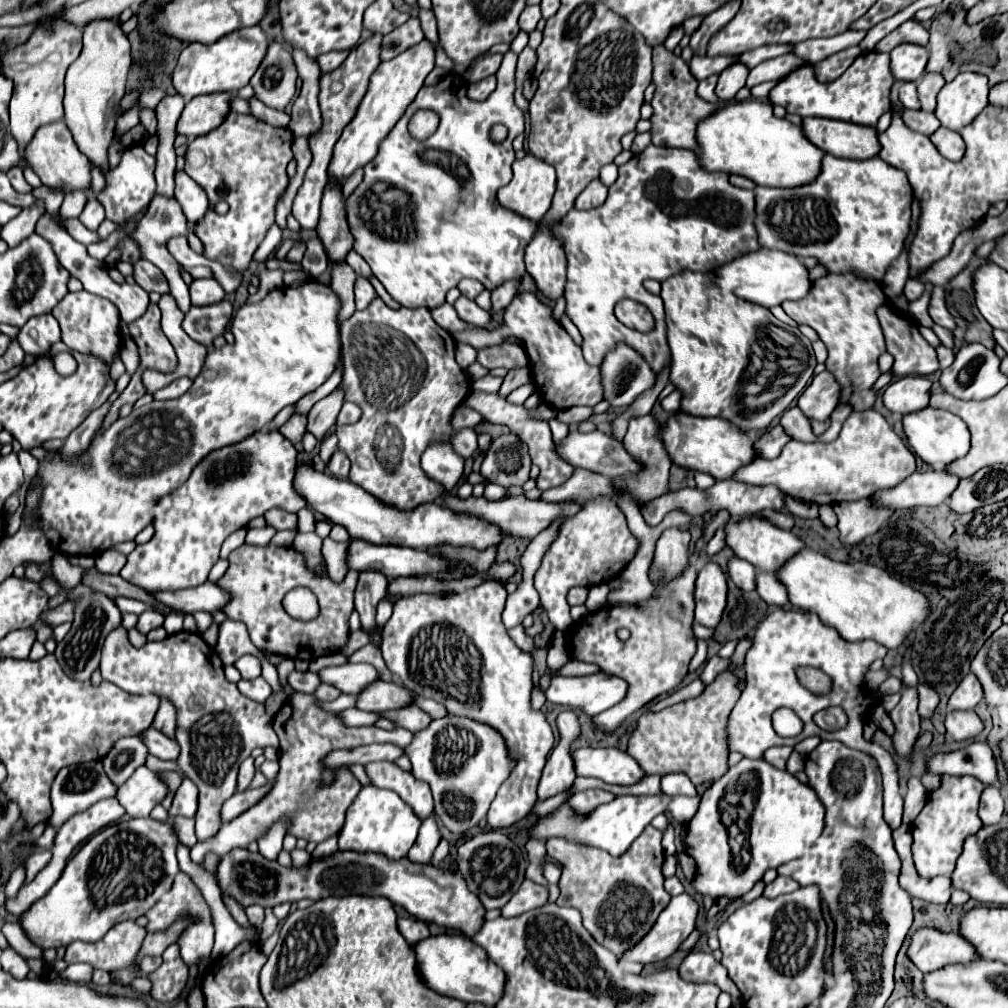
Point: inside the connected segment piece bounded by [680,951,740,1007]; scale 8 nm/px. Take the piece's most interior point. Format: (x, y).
(700, 967)

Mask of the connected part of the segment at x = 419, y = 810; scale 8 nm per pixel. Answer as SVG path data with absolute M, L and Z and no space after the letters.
M388 761L368 763L366 771L372 779L372 785L396 791L402 797L402 801L414 809L418 817L426 819L432 815L434 801L432 801L430 787L424 781L416 779L410 771L404 771L398 765Z

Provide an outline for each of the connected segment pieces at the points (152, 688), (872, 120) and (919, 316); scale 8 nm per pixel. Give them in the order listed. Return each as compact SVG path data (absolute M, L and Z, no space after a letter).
M120 625L114 629L102 647L102 663L100 671L104 681L110 681L118 685L120 689L128 693L154 693L158 697L166 697L174 703L178 709L178 729L176 729L176 741L180 745L180 757L178 757L178 767L188 777L194 781L198 787L198 811L196 811L196 837L198 841L204 841L212 837L220 829L220 807L222 803L236 793L236 775L240 763L250 757L254 747L274 747L278 749L278 737L272 731L272 719L266 715L266 709L262 703L250 701L248 697L242 697L238 693L238 687L224 677L224 669L214 663L214 651L202 641L198 633L188 633L180 631L174 633L162 641L156 643L146 643L144 647L132 647L128 641L128 631Z
M862 53L844 73L832 83L820 83L814 77L812 65L804 65L776 83L770 91L770 103L782 105L790 113L800 117L826 117L826 119L840 119L858 125L876 125L882 113L890 109L890 87L894 77L890 73L890 55L888 53Z
M924 291L924 295L918 299L909 303L909 315L914 321L918 321L918 325L924 325L924 327L932 327L934 321L930 319L928 315L928 299L930 299L930 291Z

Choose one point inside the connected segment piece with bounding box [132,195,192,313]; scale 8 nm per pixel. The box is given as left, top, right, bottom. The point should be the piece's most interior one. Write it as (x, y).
(164, 219)

